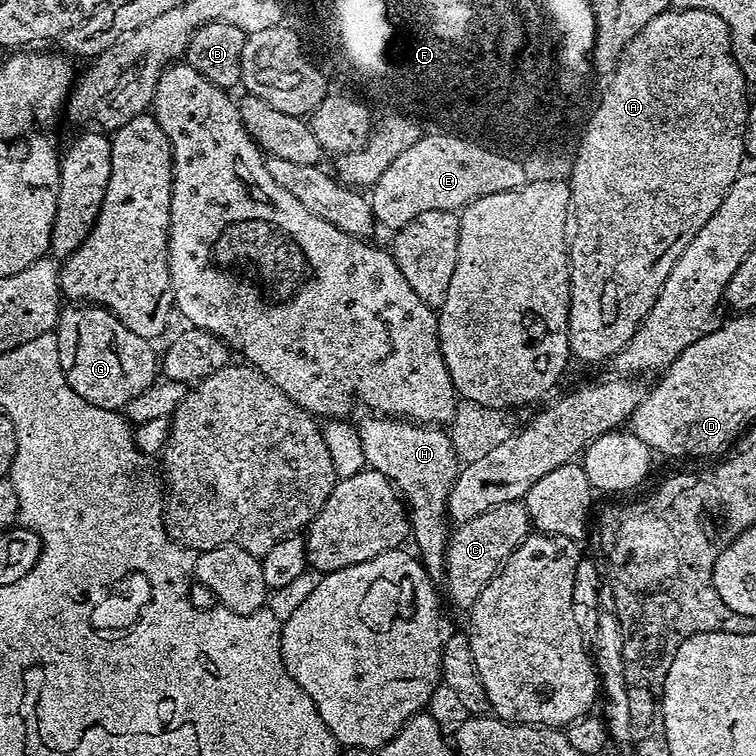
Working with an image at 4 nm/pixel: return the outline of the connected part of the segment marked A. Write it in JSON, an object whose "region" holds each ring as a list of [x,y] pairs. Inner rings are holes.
{"region":[[[682,9],[669,10],[650,18],[646,26],[624,47],[624,53],[607,77],[608,85],[580,136],[580,145],[571,157],[571,175],[566,183],[568,186],[568,211],[570,213],[570,231],[568,241],[568,277],[572,279],[570,286],[570,306],[568,307],[568,350],[573,357],[585,360],[588,364],[600,364],[603,360],[611,361],[628,345],[630,338],[638,330],[638,326],[646,318],[650,306],[658,298],[662,290],[662,282],[666,282],[666,274],[674,270],[674,262],[686,250],[688,243],[706,226],[706,222],[718,210],[722,198],[730,190],[742,171],[740,159],[745,159],[743,146],[744,127],[747,126],[749,97],[744,97],[746,81],[742,70],[736,65],[731,50],[731,34],[718,14],[710,10]]]}

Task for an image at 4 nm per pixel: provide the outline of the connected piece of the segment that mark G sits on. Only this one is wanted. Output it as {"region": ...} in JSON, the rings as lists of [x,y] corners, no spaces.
{"region":[[[87,302],[68,307],[61,311],[54,331],[60,375],[78,398],[86,398],[88,404],[102,410],[123,410],[130,398],[157,383],[158,352],[152,349],[153,341],[134,334],[134,330],[126,330],[108,308]]]}

